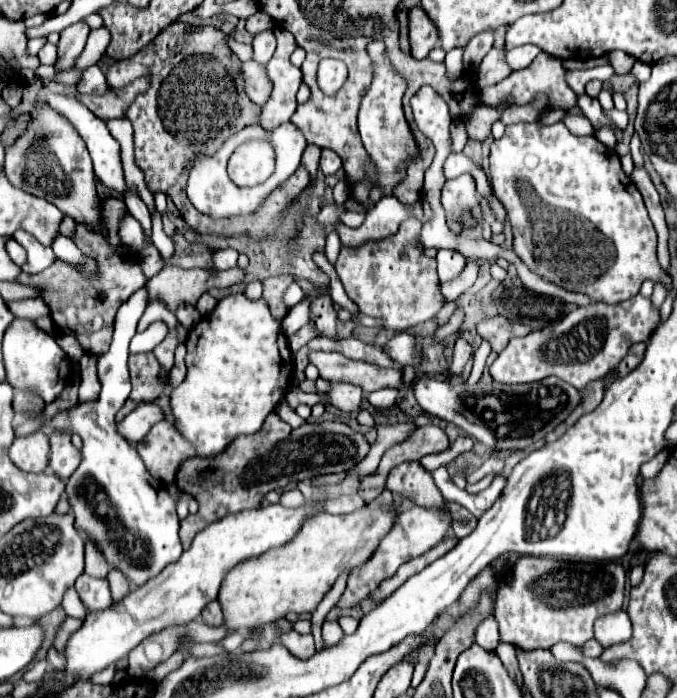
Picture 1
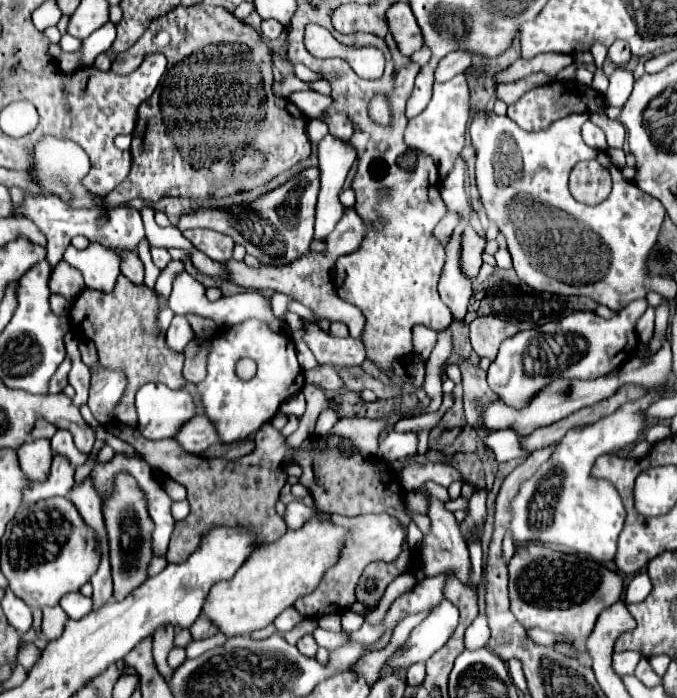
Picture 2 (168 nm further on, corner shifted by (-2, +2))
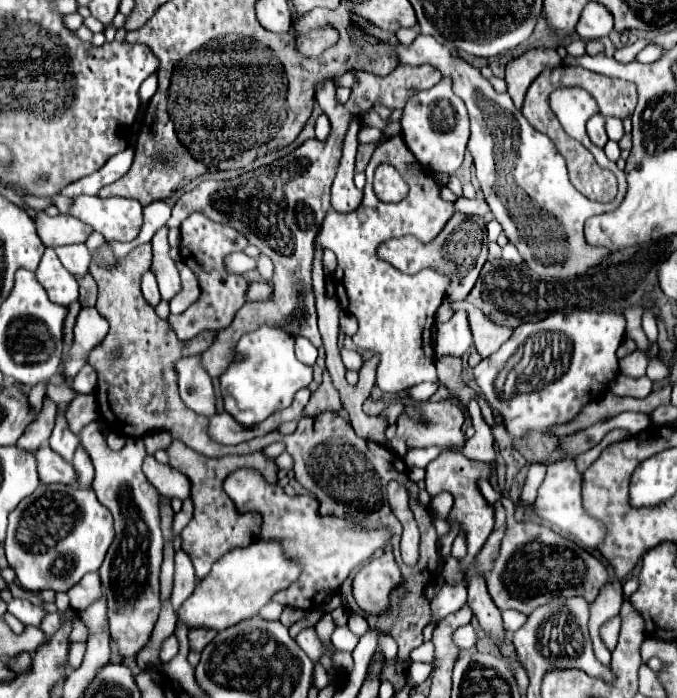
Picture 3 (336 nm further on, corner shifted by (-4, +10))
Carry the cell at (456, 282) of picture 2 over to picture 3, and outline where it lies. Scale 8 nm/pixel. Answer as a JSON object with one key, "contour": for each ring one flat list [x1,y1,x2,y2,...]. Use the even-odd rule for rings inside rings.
{"contour":[[456,311,448,323,439,324,438,328,435,324,433,340,436,355,462,357,472,345,472,333,470,333,466,311]]}

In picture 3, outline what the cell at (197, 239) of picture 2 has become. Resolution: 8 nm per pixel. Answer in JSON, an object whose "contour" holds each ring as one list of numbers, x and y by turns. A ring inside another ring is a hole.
{"contour":[[192,213,188,219,184,219,180,225,180,231,182,231,182,235,180,235,182,261,196,273,202,293,200,293,198,301,192,303,184,313,170,315,168,321,174,329,174,333,178,335,178,339,188,341,202,331,220,331,220,329,228,327,230,321,234,319,236,311,246,303,248,283,238,275,228,275,224,271,222,259,228,253,242,251,248,245,248,241,244,235,240,235,230,225,220,225,220,223,208,221,202,213]]}

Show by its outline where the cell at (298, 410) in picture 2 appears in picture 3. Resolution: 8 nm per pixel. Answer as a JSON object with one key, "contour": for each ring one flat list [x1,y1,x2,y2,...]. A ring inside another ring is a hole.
{"contour":[[300,389,290,407,280,409,278,413,272,413,266,421,262,421,258,425,252,425,252,427,242,427,228,413,216,413,214,417,210,417,210,425,208,425,210,439,218,441,220,445,238,445,238,443,250,441,254,437,266,435,266,433,278,429,286,421,300,419,302,409,308,403,308,397,310,397,310,391,308,389]]}

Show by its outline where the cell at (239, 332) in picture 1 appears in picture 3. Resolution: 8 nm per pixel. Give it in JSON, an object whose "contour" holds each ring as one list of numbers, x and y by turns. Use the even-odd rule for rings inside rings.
{"contour":[[260,325,256,331,242,335,234,347,234,353,244,353,246,359,242,363,232,361,228,365,228,369,220,375,220,391,224,409,240,425,258,425,270,413,288,407,294,393,308,387,312,381,312,367,300,363,294,355,294,337,278,327]]}

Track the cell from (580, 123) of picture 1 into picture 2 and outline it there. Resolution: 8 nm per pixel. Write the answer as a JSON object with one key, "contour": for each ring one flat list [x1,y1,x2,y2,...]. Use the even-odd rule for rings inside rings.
{"contour":[[586,121,586,123,582,125,582,137,584,137,584,143,590,145,592,149,602,149,602,151,606,151,606,147,608,147,602,129,600,129,598,125,594,125,592,121]]}

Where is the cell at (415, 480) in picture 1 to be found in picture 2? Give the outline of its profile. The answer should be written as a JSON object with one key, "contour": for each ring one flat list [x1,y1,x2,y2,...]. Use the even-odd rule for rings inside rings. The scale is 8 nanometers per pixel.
{"contour":[[430,497,428,517,432,519,432,529,422,541,422,559,420,559,422,561,422,565,420,565,422,573,426,577,436,577,436,575,442,575,442,573,450,573,450,575,458,577,464,585,468,585,468,587,472,587,476,591,478,587,470,583,470,557,468,557,466,539,462,537,454,515,444,509,442,501,438,501,436,497]]}

